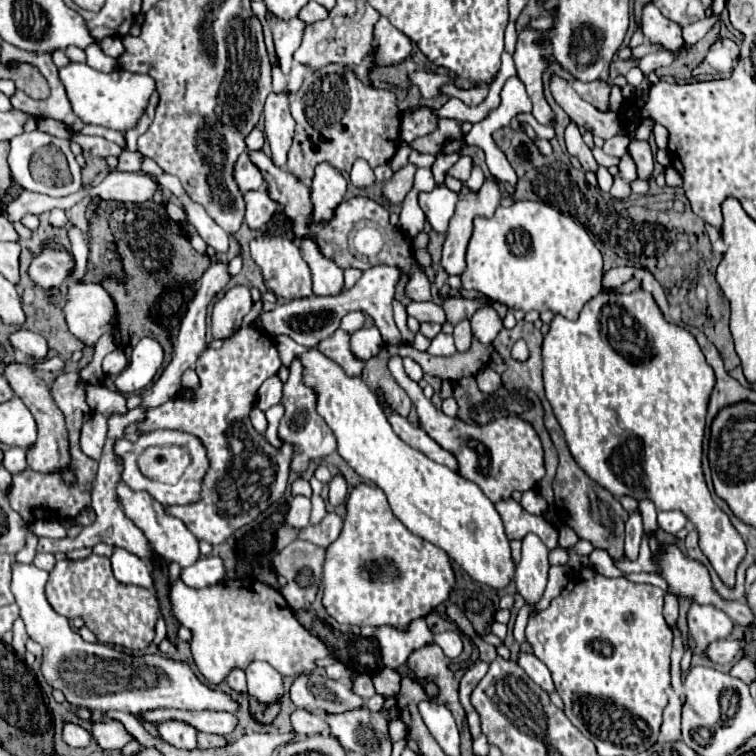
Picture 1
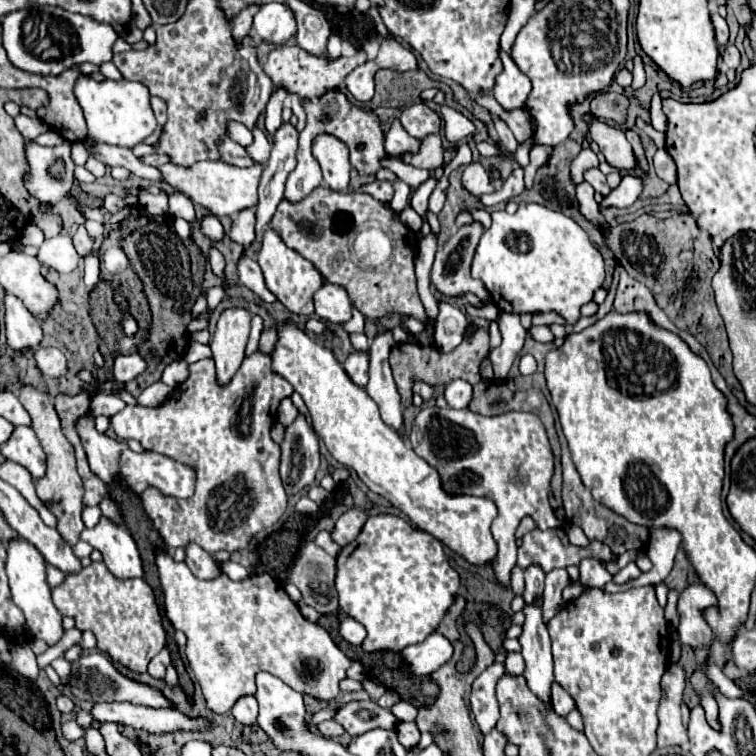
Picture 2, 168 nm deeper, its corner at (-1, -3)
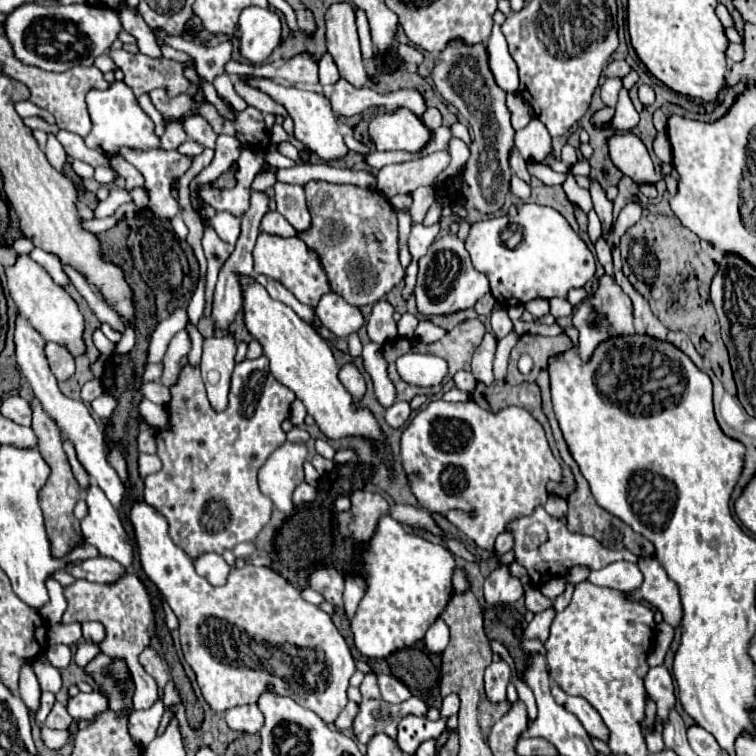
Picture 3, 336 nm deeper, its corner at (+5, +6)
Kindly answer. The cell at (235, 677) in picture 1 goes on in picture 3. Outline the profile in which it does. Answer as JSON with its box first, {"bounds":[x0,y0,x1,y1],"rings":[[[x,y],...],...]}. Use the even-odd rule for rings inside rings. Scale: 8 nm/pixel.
{"bounds":[225,704,263,734],"rings":[[[245,704],[245,706],[237,706],[237,708],[229,708],[225,712],[225,720],[227,720],[229,728],[233,728],[237,732],[255,734],[263,726],[263,714],[257,708],[257,704]]]}

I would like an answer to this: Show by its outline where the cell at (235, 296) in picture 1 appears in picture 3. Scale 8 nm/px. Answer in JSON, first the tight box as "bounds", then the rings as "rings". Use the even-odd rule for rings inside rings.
{"bounds":[201,332,235,410],"rings":[[[227,332],[225,336],[211,336],[203,344],[201,356],[201,376],[207,388],[209,402],[215,410],[223,410],[227,406],[229,378],[235,366],[235,336]]]}

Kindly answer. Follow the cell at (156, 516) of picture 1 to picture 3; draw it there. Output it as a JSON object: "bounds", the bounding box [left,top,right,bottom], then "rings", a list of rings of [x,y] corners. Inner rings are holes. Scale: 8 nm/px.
{"bounds":[193,552,231,586],"rings":[[[207,552],[205,556],[199,556],[197,560],[193,560],[193,566],[195,566],[197,574],[205,576],[213,586],[225,584],[227,574],[231,570],[231,566],[223,560],[223,556],[219,556],[215,552]]]}

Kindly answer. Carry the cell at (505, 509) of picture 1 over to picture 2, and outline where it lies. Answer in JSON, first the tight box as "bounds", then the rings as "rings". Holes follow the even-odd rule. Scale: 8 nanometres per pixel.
{"bounds":[517,529,617,573],"rings":[[[533,529],[521,539],[519,545],[519,555],[517,555],[517,565],[525,571],[533,563],[541,565],[545,573],[553,569],[565,569],[569,565],[579,565],[581,559],[591,557],[597,561],[615,561],[617,557],[611,553],[607,545],[601,541],[589,541],[587,547],[577,547],[571,545],[567,539],[567,533],[563,529],[547,529],[539,531]]]}

